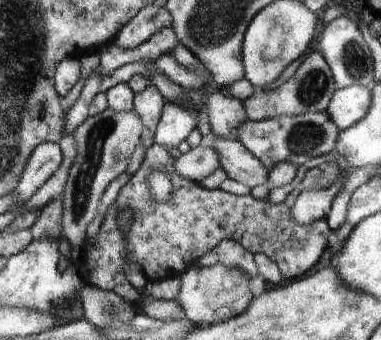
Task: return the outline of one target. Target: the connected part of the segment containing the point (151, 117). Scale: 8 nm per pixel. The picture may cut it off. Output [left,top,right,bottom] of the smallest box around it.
[134,83,166,149]

